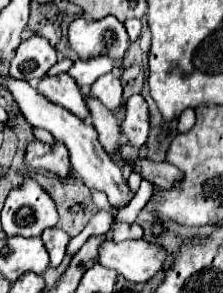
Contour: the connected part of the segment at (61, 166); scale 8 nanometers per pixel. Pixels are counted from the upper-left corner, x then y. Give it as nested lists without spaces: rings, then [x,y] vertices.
[[[33,141],[27,147],[25,155],[25,167],[29,171],[41,171],[47,169],[51,173],[57,173],[59,177],[65,177],[69,173],[69,155],[63,143],[57,143],[55,147],[49,147],[41,141]]]

